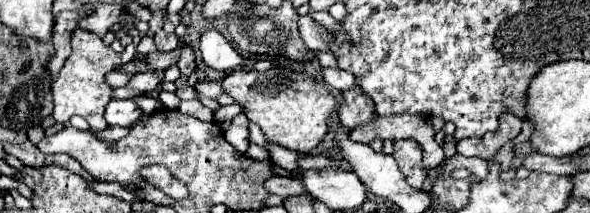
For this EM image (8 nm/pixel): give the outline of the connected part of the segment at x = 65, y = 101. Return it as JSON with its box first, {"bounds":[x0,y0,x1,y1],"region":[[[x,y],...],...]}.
{"bounds":[52,29,134,131],"region":[[[76,29],[72,33],[72,53],[66,59],[64,67],[58,73],[58,79],[52,83],[52,97],[54,97],[54,113],[52,117],[56,123],[68,123],[72,115],[82,115],[92,131],[102,131],[108,127],[104,121],[104,107],[112,99],[112,89],[106,85],[104,75],[110,73],[112,69],[132,61],[134,57],[134,43],[126,45],[124,53],[116,53],[110,45],[106,45],[98,35],[88,33],[84,29]]]}

